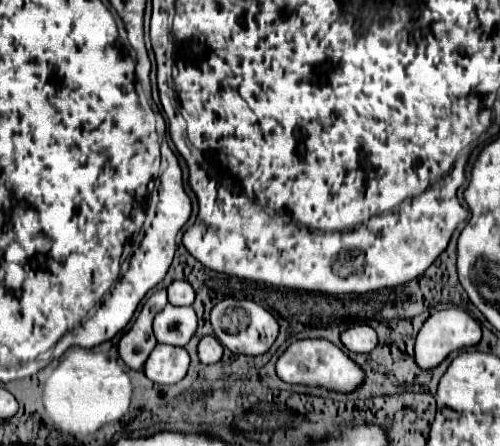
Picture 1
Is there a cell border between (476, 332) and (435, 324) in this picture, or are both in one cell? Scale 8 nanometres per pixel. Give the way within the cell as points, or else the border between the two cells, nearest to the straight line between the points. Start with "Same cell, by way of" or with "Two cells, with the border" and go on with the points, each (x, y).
Same cell, by way of (459, 333), (448, 324)

